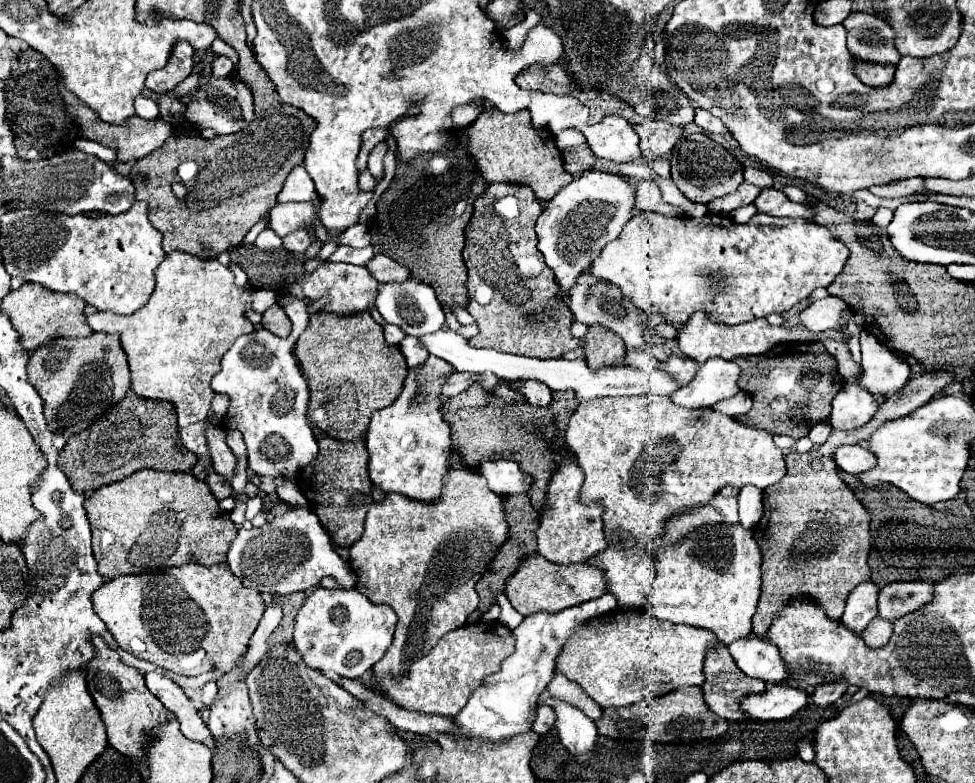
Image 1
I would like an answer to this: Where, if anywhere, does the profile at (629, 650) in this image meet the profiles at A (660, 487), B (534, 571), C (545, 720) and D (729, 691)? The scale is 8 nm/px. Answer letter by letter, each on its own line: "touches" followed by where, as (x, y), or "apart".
A: touches (631, 609)
B: apart
C: apart
D: touches (704, 662)

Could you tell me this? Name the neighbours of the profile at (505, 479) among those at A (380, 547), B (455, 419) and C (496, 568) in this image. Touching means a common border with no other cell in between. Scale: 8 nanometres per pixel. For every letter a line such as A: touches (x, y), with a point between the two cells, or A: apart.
A: touches (488, 486)
B: touches (507, 460)
C: touches (514, 493)

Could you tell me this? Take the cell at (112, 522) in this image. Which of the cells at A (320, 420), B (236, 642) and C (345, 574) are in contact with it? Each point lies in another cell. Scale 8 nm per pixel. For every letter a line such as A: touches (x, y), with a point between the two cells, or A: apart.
A: apart
B: touches (167, 567)
C: touches (230, 546)

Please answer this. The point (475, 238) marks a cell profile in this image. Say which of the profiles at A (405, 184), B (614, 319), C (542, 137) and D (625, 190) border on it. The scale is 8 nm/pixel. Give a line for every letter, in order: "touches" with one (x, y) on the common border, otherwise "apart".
A: touches (464, 244)
B: touches (570, 310)
C: touches (518, 183)
D: touches (544, 258)

